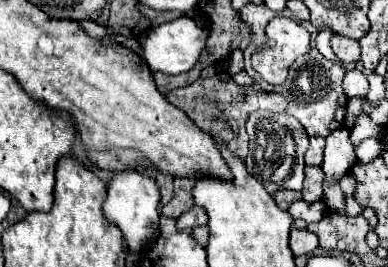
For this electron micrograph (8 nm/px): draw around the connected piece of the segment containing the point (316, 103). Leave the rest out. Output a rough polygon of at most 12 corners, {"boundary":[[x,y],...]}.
{"boundary":[[315,48],[289,66],[287,112],[309,136],[343,126],[345,68]]}

